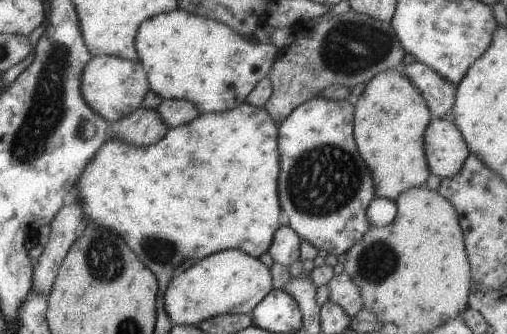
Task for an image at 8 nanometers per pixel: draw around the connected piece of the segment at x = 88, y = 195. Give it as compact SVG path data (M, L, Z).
M244 101L226 111L218 113L206 112L196 116L188 123L170 128L160 141L147 146L133 146L125 144L116 138L107 137L102 145L94 152L91 159L87 161L82 172L79 173L74 185L79 205L83 213L82 225L88 223L99 225L108 231L114 231L120 235L126 245L138 255L138 259L155 275L158 279L158 289L164 289L167 281L171 280L173 271L178 263L186 259L202 259L207 255L219 252L220 250L233 249L241 251L250 257L258 258L266 252L271 244L273 233L278 226L278 198L276 189L276 175L278 175L278 146L277 146L277 124L272 121L264 107L254 107Z

